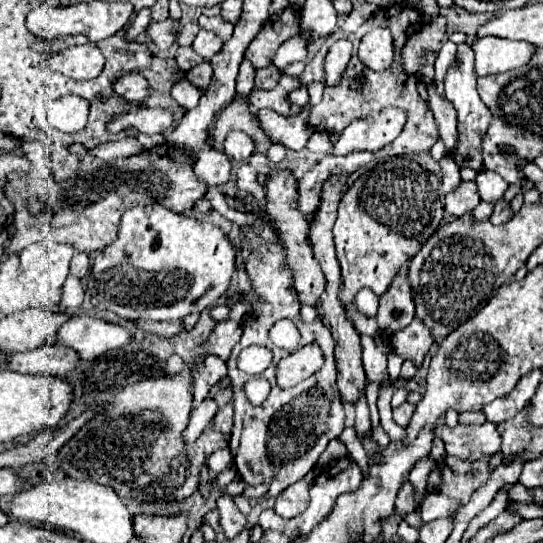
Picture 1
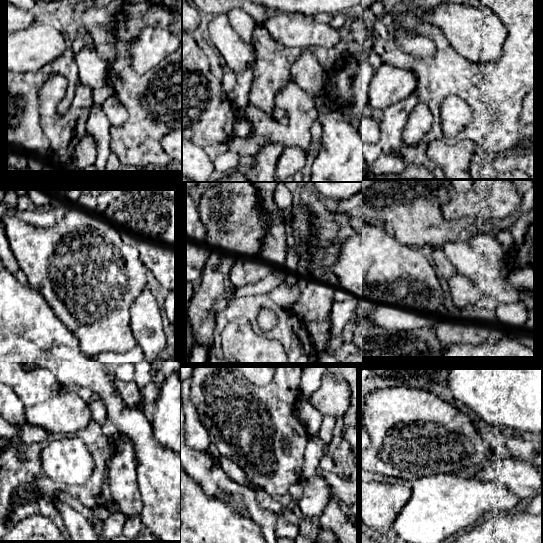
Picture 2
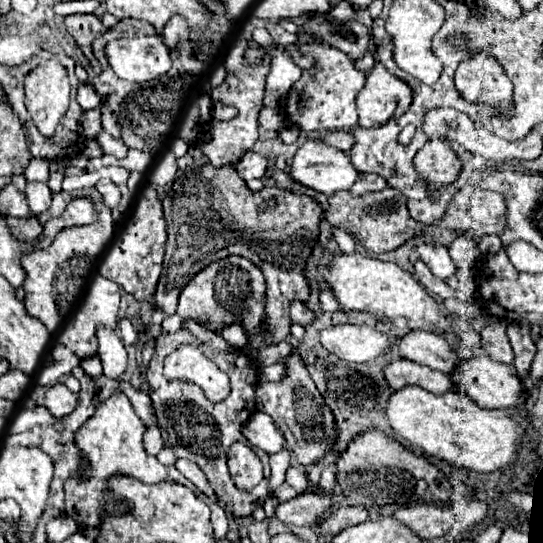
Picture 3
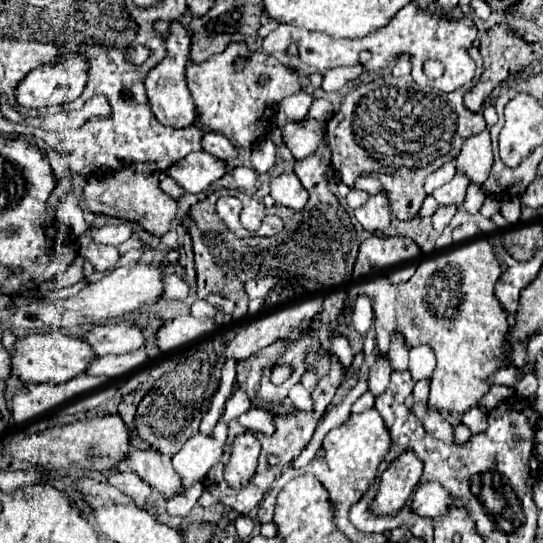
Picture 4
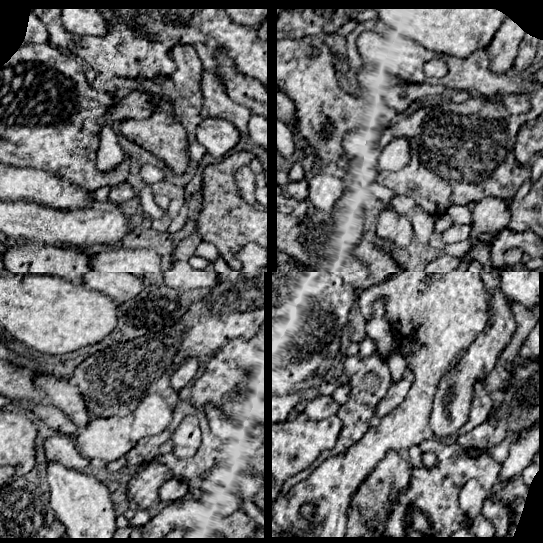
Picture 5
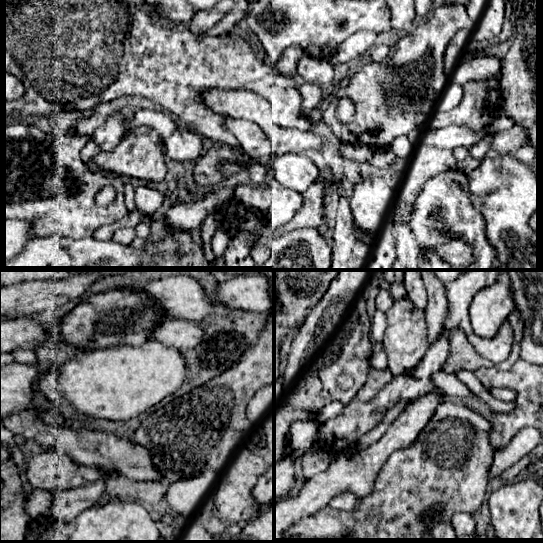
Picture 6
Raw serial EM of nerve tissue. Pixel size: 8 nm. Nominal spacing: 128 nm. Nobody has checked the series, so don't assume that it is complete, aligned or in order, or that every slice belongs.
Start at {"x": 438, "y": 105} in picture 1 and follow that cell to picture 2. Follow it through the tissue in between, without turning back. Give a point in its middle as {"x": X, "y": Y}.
{"x": 84, "y": 151}

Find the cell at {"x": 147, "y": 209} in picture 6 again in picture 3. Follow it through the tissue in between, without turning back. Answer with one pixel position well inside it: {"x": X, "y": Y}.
{"x": 433, "y": 255}

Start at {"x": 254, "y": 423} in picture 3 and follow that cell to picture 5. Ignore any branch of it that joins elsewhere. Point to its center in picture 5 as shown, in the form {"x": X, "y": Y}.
{"x": 222, "y": 428}

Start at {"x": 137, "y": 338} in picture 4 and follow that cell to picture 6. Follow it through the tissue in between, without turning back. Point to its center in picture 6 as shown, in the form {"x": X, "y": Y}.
{"x": 184, "y": 297}

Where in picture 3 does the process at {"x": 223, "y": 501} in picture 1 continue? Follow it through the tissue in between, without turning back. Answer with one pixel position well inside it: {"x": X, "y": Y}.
{"x": 305, "y": 510}

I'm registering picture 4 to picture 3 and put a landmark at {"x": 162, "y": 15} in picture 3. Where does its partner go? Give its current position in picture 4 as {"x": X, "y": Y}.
{"x": 419, "y": 30}

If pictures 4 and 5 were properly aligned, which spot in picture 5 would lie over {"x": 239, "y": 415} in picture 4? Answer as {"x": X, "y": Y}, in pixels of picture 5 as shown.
{"x": 191, "y": 395}

